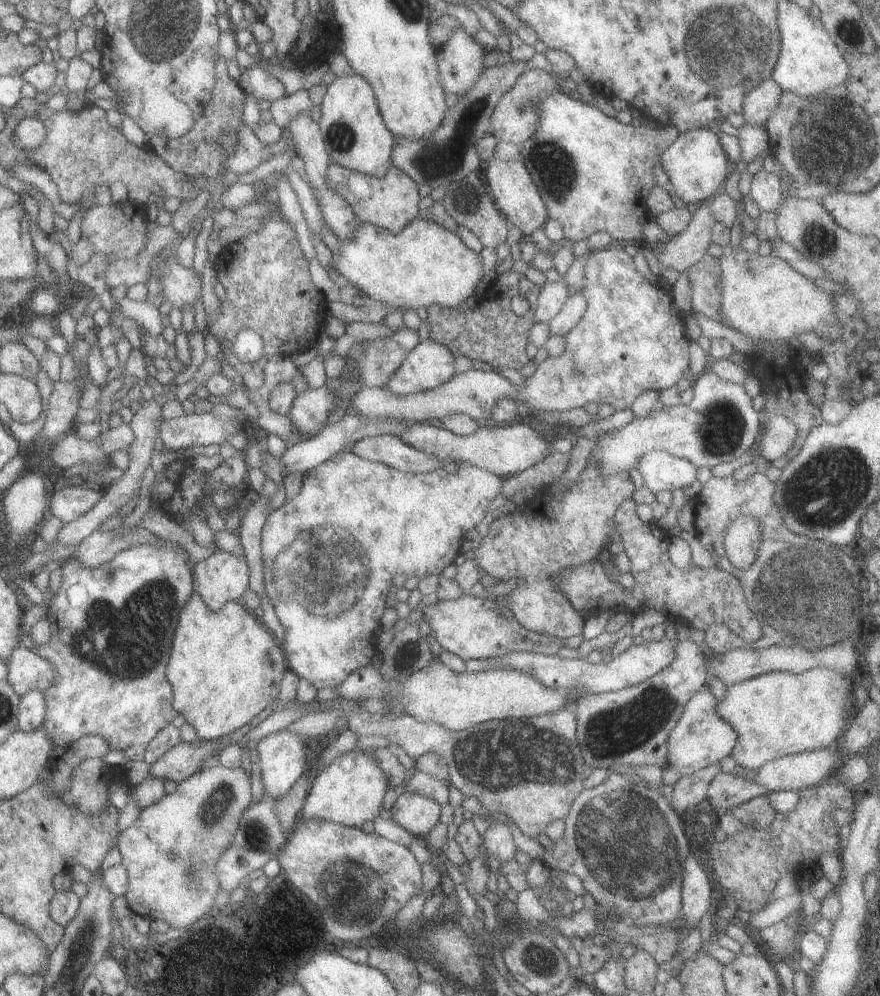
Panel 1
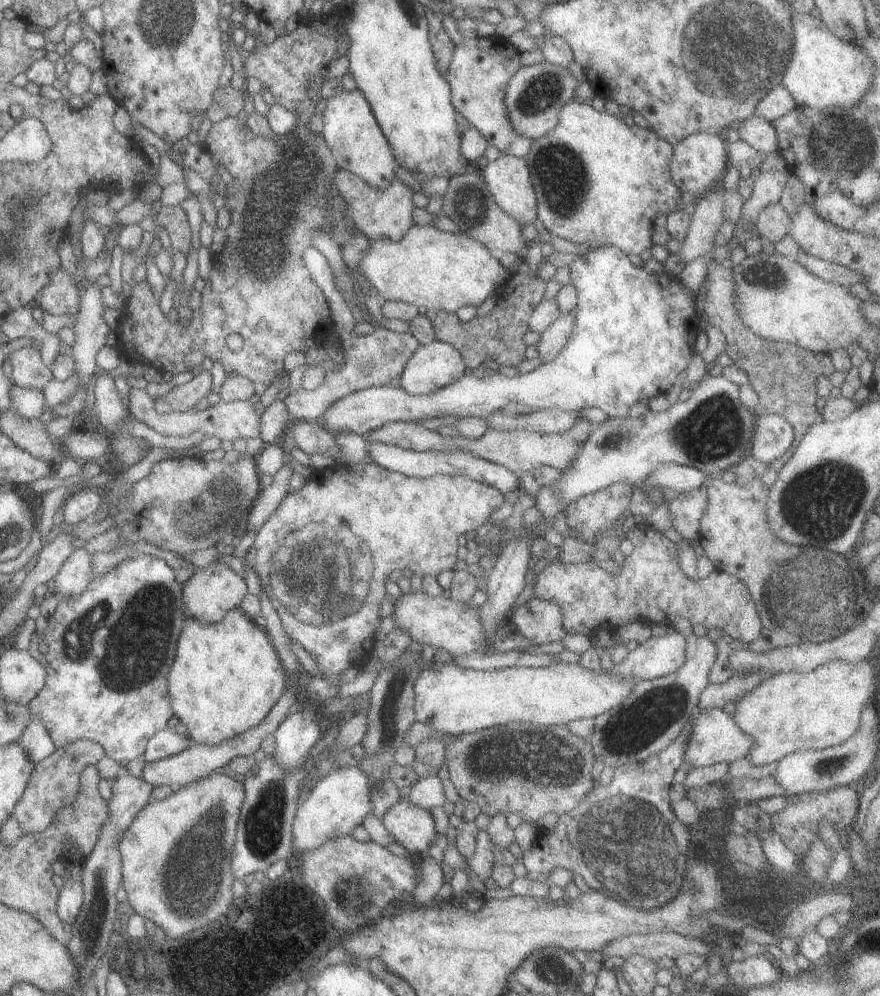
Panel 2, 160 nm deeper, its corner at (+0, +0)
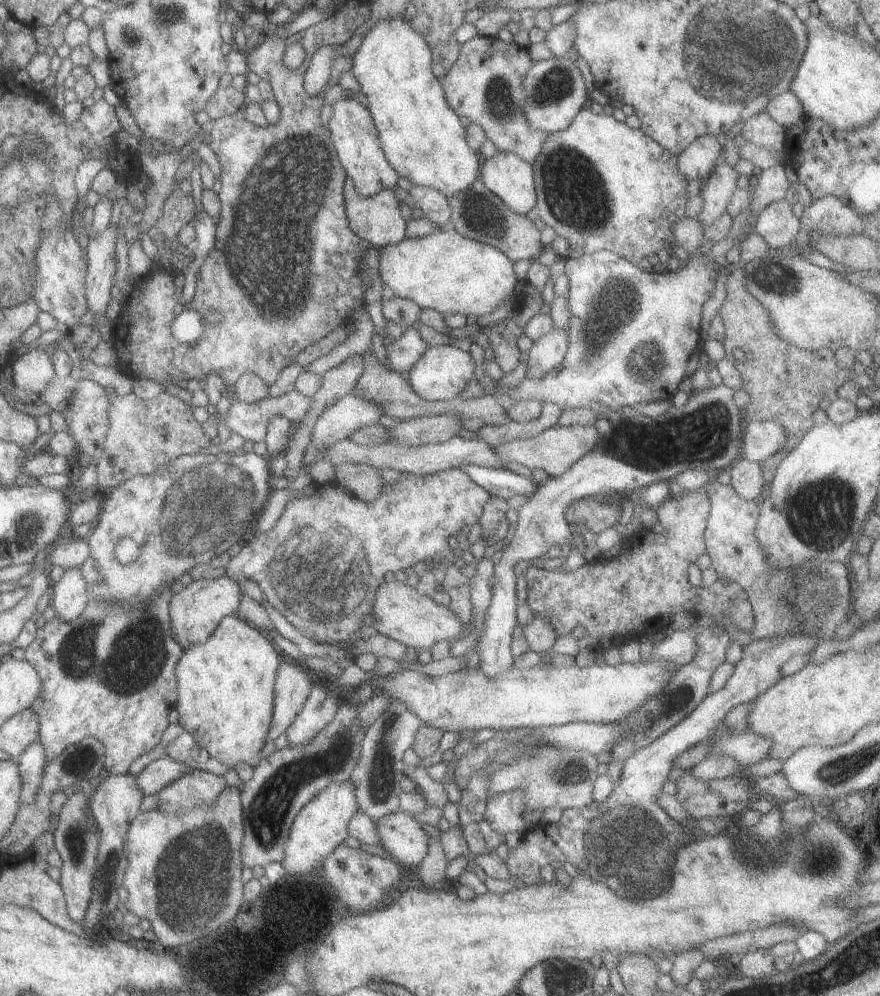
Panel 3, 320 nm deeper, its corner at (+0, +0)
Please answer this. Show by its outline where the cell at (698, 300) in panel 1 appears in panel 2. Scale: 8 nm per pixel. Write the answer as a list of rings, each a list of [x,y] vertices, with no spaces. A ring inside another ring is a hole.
[[[713,260],[707,265],[706,278],[702,284],[699,295],[698,313],[702,320],[706,320],[708,326],[718,328],[726,338],[725,354],[731,358],[732,364],[741,369],[747,377],[748,385],[755,391],[757,402],[751,410],[751,414],[757,417],[759,415],[779,415],[782,416],[794,430],[794,439],[791,446],[787,448],[781,458],[777,457],[768,463],[768,470],[777,472],[783,464],[783,460],[788,459],[793,454],[794,446],[799,442],[803,433],[817,420],[821,420],[815,408],[815,382],[818,376],[829,376],[834,371],[828,353],[814,353],[799,348],[798,346],[779,341],[769,341],[763,337],[757,336],[749,330],[738,317],[738,312],[734,308],[734,280],[732,270],[727,263],[718,263]]]

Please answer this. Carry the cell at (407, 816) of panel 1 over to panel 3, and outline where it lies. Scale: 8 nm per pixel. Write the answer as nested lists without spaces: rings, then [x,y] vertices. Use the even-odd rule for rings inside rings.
[[[395,810],[375,821],[375,834],[381,848],[395,864],[403,868],[417,866],[426,854],[428,836],[413,815],[401,810]]]

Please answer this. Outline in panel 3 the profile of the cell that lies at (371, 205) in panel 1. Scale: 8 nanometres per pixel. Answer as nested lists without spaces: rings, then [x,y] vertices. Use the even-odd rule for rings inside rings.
[[[346,177],[342,194],[349,230],[358,238],[377,249],[386,245],[398,244],[405,238],[406,221],[400,214],[399,201],[393,192],[393,188],[385,188],[372,196],[363,197],[355,192],[351,178]]]

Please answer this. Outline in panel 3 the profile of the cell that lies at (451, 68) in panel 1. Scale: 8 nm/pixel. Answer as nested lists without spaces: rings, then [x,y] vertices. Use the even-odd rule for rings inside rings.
[[[477,35],[460,44],[457,59],[450,70],[437,79],[447,106],[457,116],[477,124],[497,151],[515,154],[528,164],[535,160],[548,134],[531,130],[521,112],[525,100],[521,78],[533,64],[525,49],[514,43],[506,44],[496,37]]]

